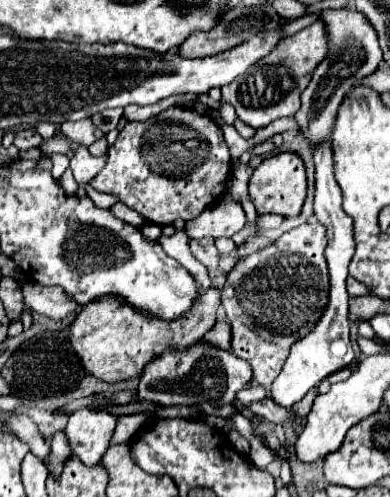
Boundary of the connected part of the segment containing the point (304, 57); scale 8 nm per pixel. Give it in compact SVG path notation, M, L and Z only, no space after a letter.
M316 20L308 28L296 32L294 36L284 38L278 48L256 62L248 72L222 88L222 100L230 102L236 108L238 118L252 126L262 128L272 120L286 118L296 114L300 108L300 94L306 90L316 66L328 56L328 30L324 30L324 22Z

